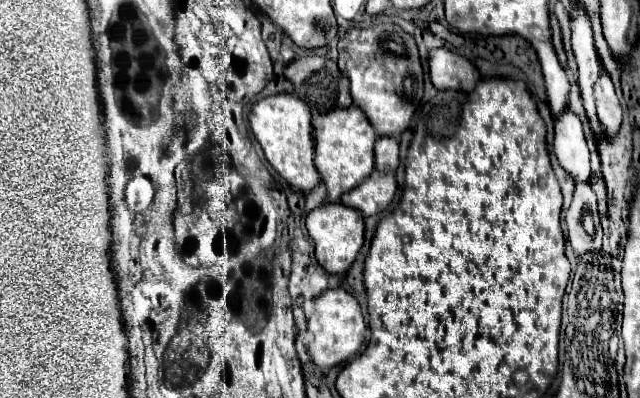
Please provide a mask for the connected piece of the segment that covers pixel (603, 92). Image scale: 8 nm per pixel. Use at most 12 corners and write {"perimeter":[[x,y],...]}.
{"perimeter":[[605,67],[593,85],[597,115],[611,133],[621,125],[619,99]]}

